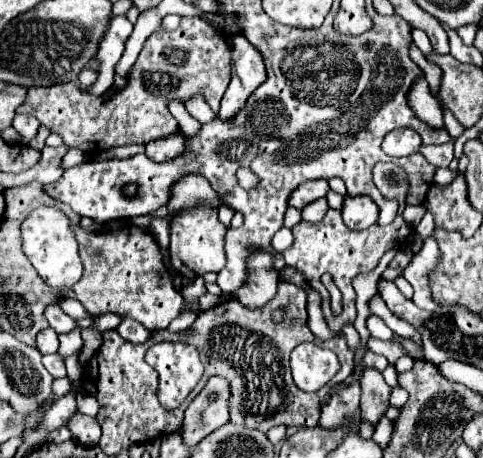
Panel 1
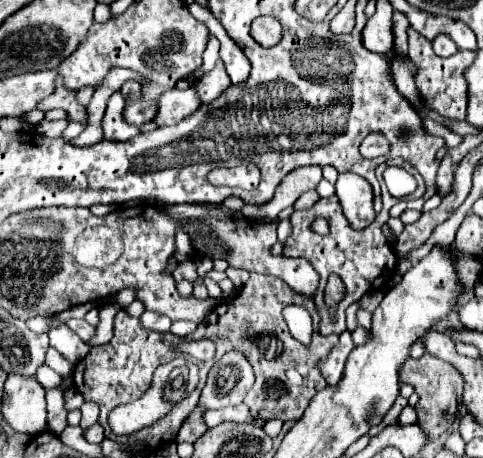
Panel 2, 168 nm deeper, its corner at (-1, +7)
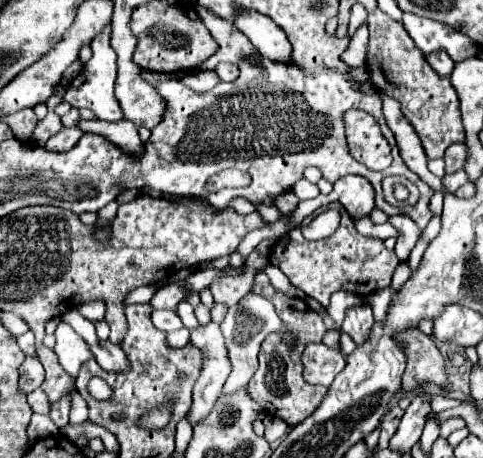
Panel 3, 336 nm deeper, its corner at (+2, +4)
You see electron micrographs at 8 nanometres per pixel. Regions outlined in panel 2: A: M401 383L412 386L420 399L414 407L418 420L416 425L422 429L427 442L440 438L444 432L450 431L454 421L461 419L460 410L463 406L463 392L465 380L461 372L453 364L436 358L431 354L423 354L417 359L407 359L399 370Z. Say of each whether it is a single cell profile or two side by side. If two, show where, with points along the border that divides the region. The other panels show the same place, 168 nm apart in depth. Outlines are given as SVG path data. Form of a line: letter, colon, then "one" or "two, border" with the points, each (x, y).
A: one

